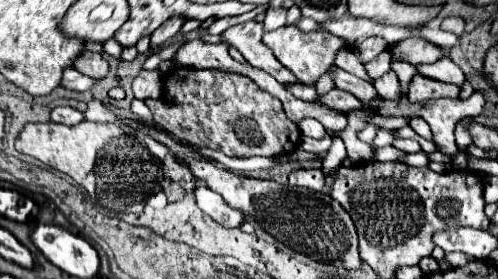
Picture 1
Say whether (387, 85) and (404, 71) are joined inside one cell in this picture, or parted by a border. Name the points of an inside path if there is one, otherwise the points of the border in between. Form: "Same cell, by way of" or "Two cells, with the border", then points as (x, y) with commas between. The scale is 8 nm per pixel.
Two cells, with the border (391, 69), (393, 69), (393, 71), (395, 71), (395, 73), (397, 74), (400, 83), (400, 98)

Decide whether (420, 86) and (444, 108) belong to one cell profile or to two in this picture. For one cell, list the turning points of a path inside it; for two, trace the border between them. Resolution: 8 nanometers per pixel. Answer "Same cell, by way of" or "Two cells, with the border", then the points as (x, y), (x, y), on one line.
Two cells, with the border (406, 98), (408, 98), (408, 100), (411, 101), (411, 103), (439, 100), (447, 97), (458, 98)

